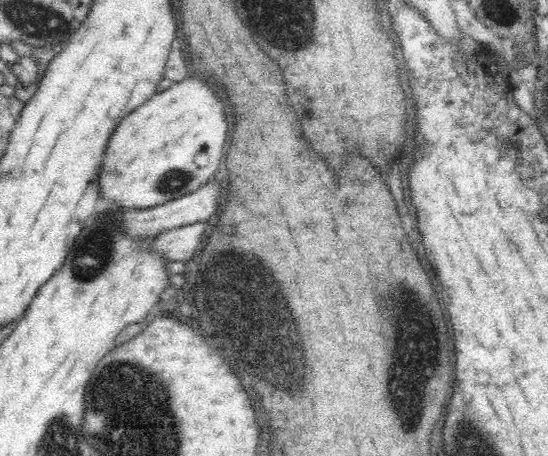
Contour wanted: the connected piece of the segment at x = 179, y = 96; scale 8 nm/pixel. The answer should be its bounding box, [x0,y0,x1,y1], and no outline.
[99,77,227,209]

